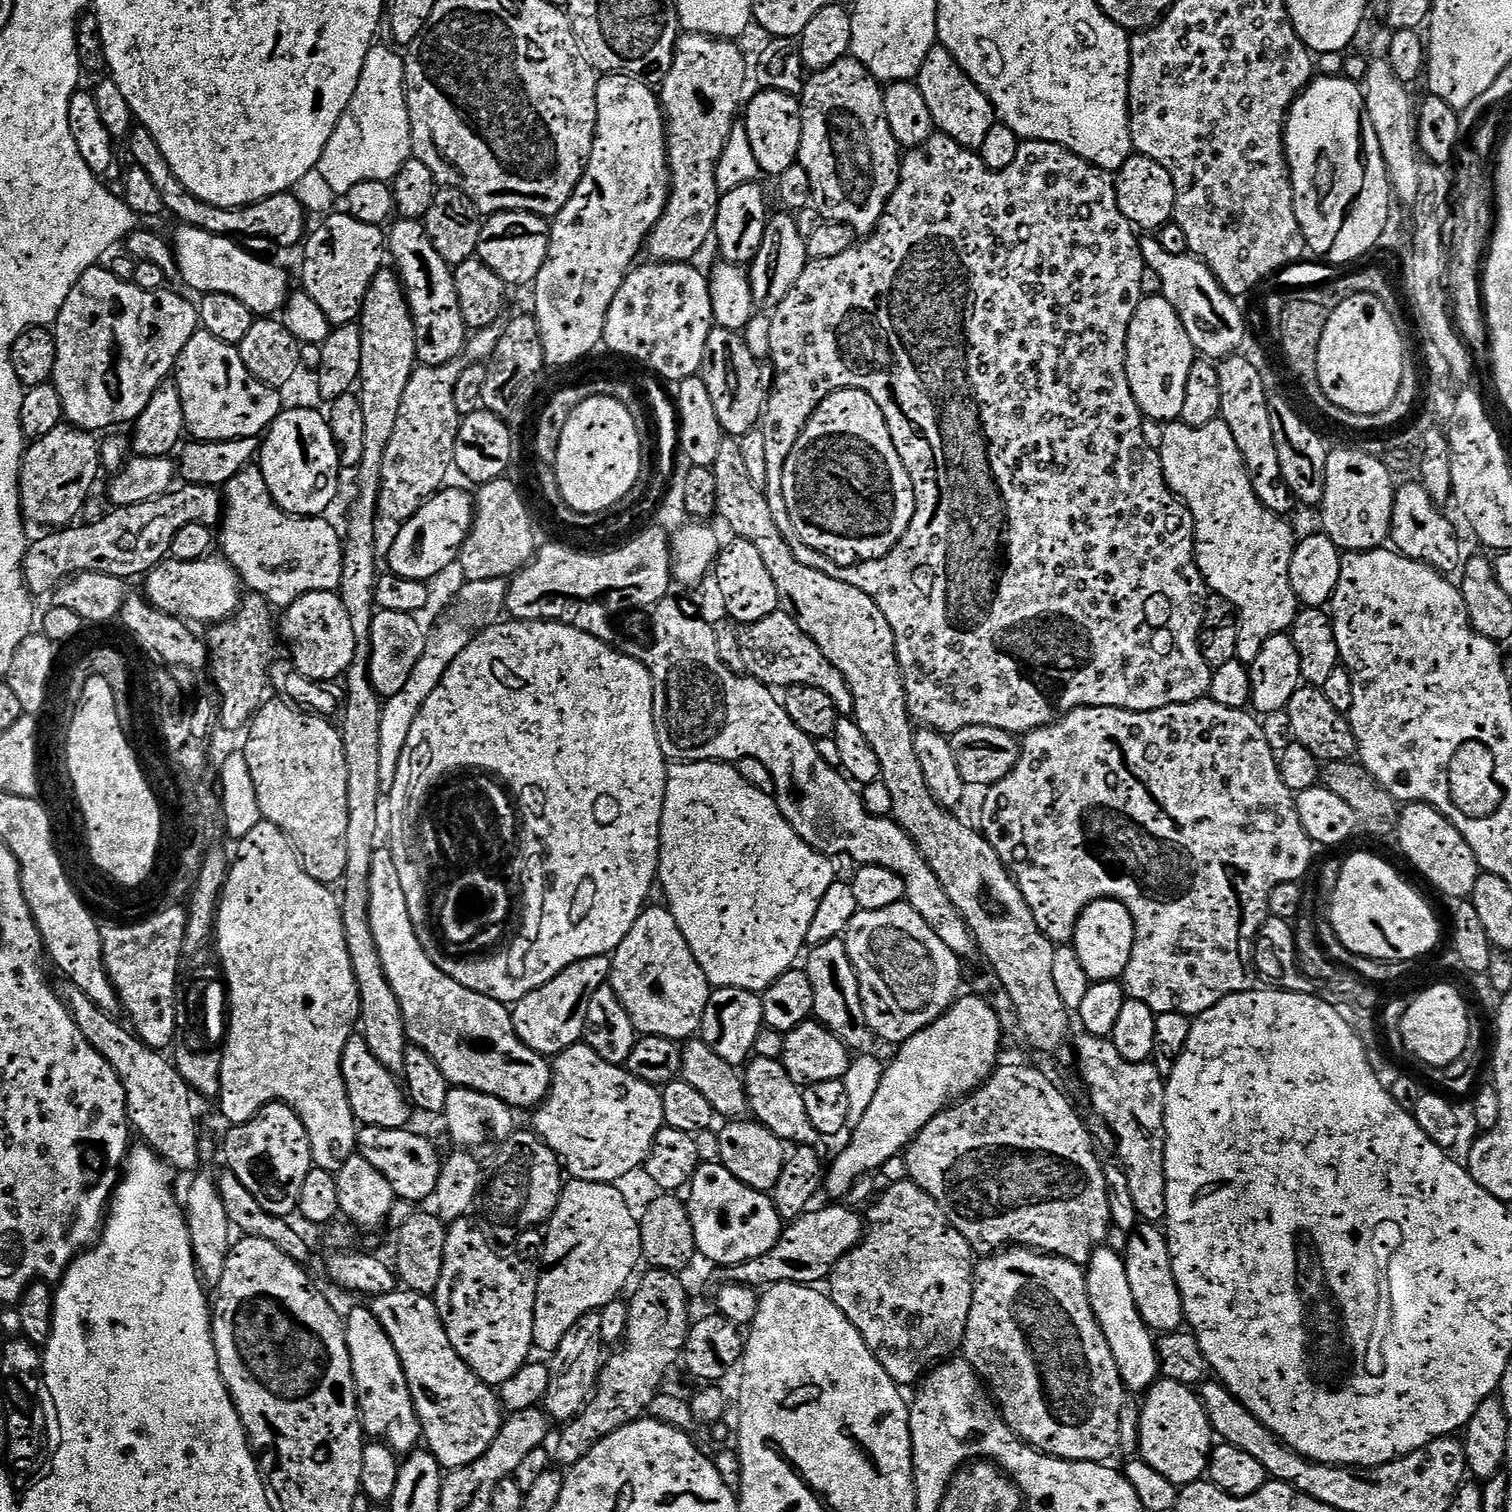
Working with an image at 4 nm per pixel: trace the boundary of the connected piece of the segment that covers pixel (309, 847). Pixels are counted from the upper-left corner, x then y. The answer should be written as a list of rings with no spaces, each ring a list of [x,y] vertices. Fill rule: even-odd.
[[[278,698],[266,700],[256,712],[249,723],[246,742],[242,745],[254,780],[260,814],[288,835],[310,878],[336,886],[343,881],[347,870],[347,760],[343,733],[337,727],[335,729],[329,719],[301,710],[287,699]]]

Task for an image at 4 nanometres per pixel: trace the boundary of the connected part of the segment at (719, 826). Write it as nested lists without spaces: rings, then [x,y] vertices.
[[[718,760],[669,763],[658,884],[664,887],[666,907],[677,919],[679,930],[710,984],[763,994],[797,963],[800,951],[802,956],[814,914],[838,874],[832,865],[835,863],[823,852],[813,850],[786,822],[784,808],[744,780],[736,768]]]

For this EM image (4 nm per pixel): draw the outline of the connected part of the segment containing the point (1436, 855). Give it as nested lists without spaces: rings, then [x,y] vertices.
[[[1404,804],[1399,813],[1399,827],[1395,839],[1400,839],[1400,848],[1404,856],[1441,892],[1444,896],[1453,896],[1460,902],[1471,897],[1474,882],[1478,882],[1482,871],[1474,858],[1474,850],[1458,834],[1458,830],[1438,810],[1428,804]]]

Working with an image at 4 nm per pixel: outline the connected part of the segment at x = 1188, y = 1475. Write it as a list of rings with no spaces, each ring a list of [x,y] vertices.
[[[1160,1378],[1148,1389],[1143,1400],[1144,1409],[1140,1412],[1139,1459],[1174,1485],[1197,1483],[1208,1471],[1208,1460],[1214,1447],[1210,1418],[1202,1406],[1197,1389]]]

